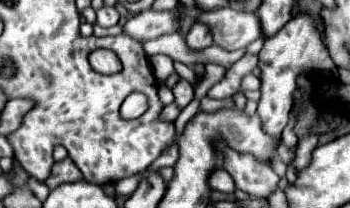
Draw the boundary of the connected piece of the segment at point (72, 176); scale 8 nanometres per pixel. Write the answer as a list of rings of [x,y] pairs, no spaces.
[[[65,158],[65,160],[53,164],[51,174],[45,180],[45,184],[49,186],[49,190],[53,190],[53,188],[57,188],[63,182],[79,182],[79,180],[83,180],[81,170],[75,166],[75,162],[71,158]]]

